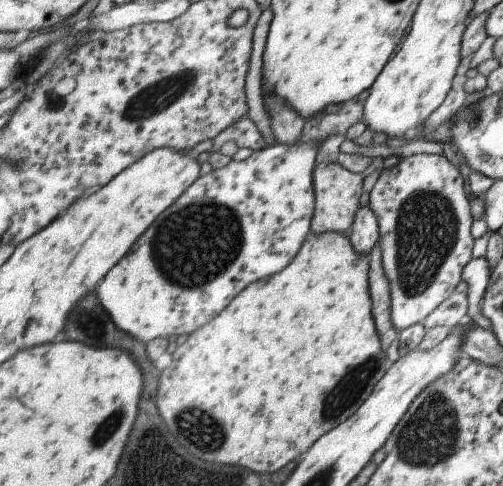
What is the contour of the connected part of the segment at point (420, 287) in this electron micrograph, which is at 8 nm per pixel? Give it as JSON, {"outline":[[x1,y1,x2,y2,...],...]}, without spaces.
{"outline":[[419,153,384,169,370,191,369,206,379,223,381,258,385,277,389,281,391,319,400,332,424,319,443,303,453,292,465,265,473,259,474,239,471,235,473,216,467,198,467,182,450,157]]}

